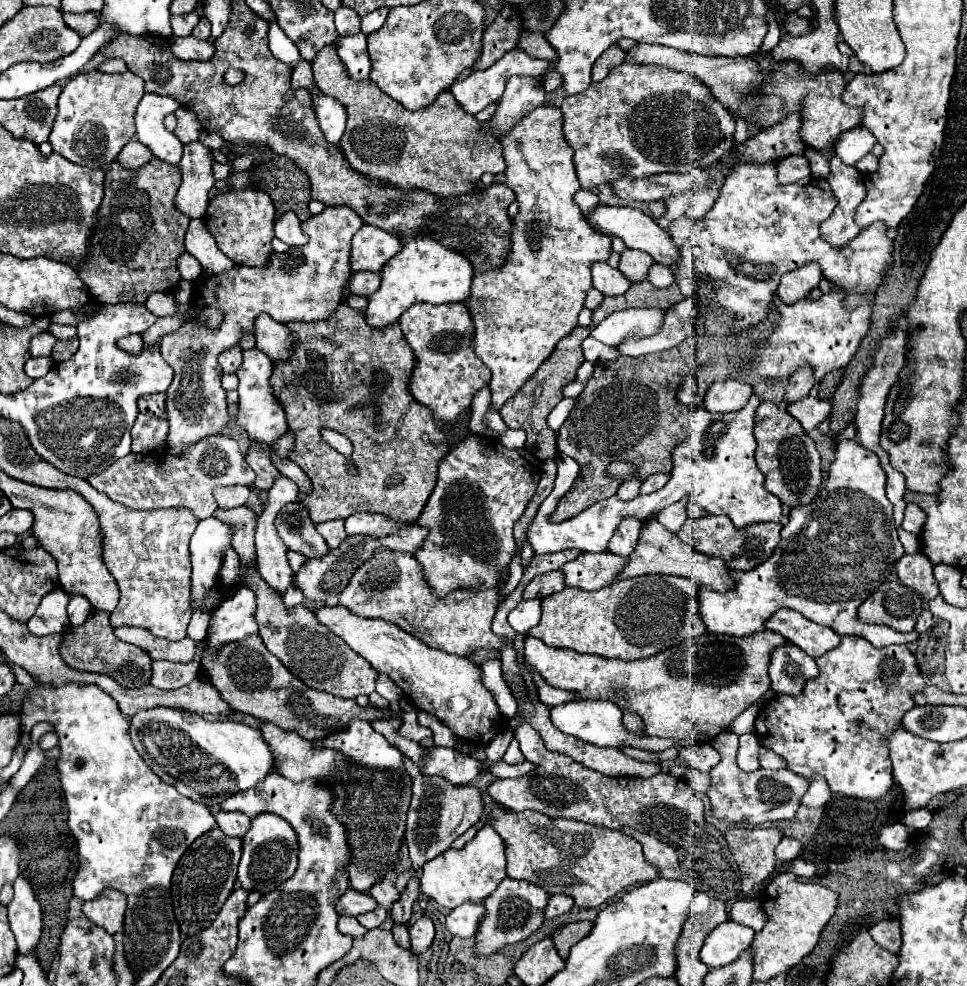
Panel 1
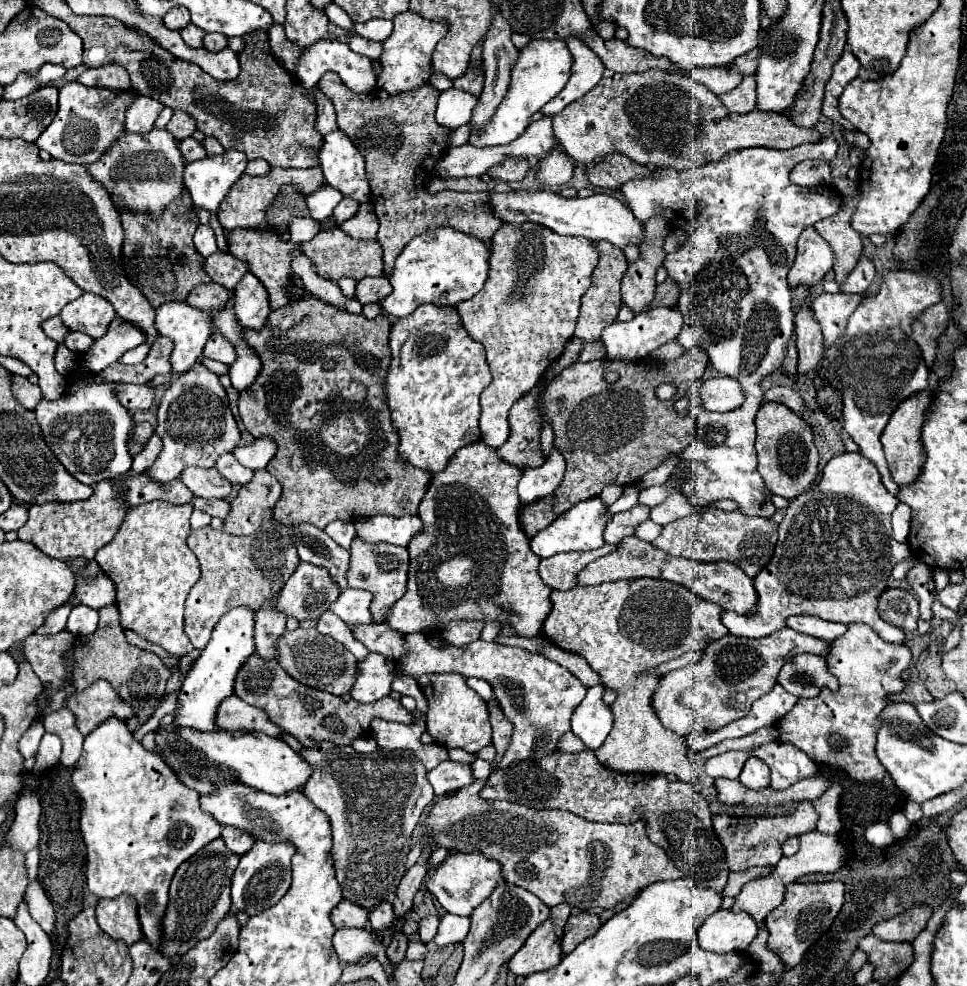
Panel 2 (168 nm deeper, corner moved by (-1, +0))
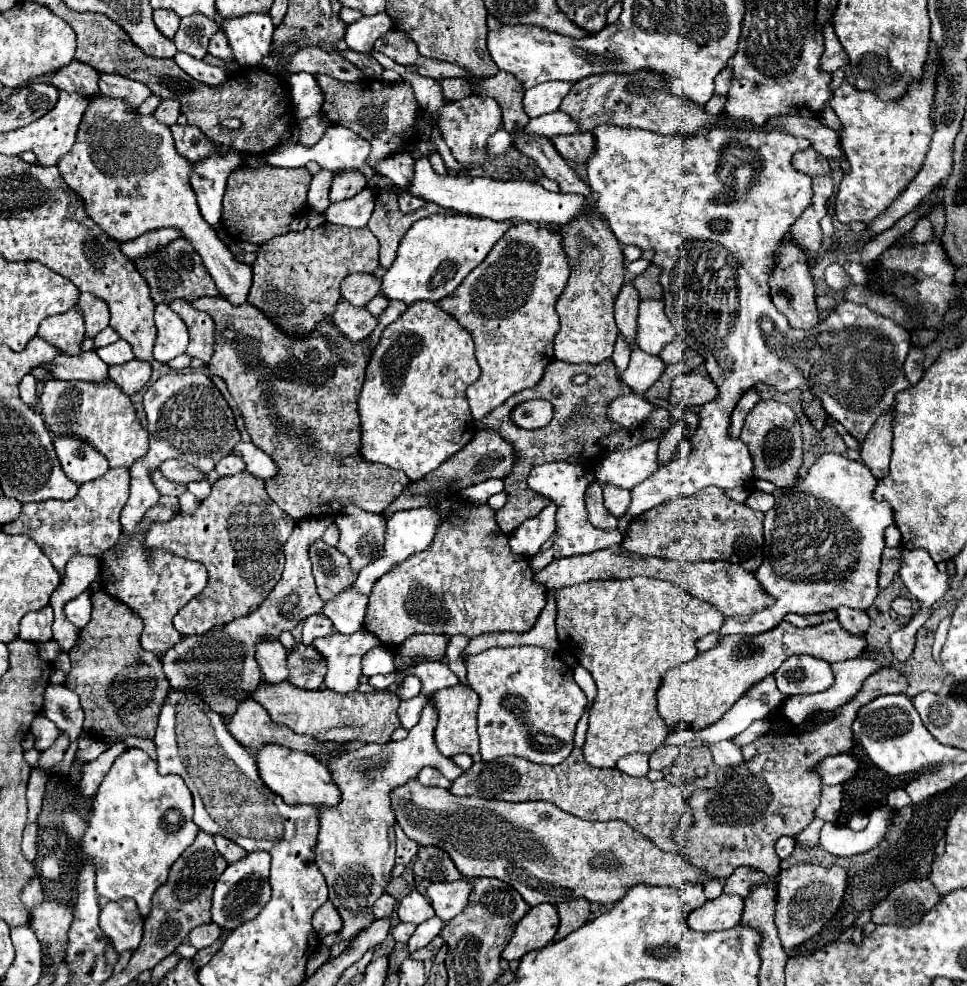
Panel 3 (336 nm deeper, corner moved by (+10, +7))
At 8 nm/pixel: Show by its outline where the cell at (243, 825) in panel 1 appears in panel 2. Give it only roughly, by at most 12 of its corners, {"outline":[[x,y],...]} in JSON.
{"outline":[[231,826],[221,838],[233,854],[247,854],[253,846],[251,834]]}

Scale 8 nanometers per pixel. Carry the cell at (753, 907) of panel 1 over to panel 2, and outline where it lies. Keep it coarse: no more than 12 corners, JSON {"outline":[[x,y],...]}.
{"outline":[[813,830],[799,852],[743,886],[731,910],[757,924],[783,902],[785,886],[845,862],[837,836]]}

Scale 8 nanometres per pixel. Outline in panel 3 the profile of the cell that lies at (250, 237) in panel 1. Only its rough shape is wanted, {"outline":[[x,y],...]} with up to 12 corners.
{"outline":[[368,227],[272,237],[248,303],[288,335],[332,317],[340,283],[378,269]]}

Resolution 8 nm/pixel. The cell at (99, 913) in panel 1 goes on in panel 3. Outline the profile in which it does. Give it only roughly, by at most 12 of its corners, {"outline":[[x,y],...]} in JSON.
{"outline":[[134,899],[108,901],[100,929],[114,949],[134,951],[142,917]]}

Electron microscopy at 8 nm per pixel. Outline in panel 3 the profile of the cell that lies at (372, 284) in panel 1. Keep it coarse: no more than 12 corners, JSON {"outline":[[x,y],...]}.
{"outline":[[352,273],[342,281],[342,297],[364,307],[380,293],[374,273]]}

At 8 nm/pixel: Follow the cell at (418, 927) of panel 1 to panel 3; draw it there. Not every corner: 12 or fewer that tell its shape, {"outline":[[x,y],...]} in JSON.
{"outline":[[412,891],[400,901],[400,921],[420,925],[434,917],[424,895]]}

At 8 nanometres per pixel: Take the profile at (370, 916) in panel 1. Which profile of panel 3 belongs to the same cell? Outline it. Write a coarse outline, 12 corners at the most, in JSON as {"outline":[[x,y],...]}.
{"outline":[[384,893],[372,907],[376,919],[392,915],[394,897]]}

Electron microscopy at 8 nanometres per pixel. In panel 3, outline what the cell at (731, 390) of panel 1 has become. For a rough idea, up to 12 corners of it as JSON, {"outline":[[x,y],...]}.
{"outline":[[686,373],[672,383],[672,401],[686,407],[716,399],[708,375]]}

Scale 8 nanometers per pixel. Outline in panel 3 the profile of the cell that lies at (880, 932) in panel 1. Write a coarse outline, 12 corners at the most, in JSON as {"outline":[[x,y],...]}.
{"outline":[[928,879],[908,881],[872,911],[874,925],[916,925],[940,901]]}

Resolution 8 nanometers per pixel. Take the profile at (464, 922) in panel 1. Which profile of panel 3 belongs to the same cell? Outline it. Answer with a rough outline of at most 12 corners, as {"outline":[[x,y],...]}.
{"outline":[[440,917],[420,923],[408,939],[408,951],[426,947],[446,921]]}

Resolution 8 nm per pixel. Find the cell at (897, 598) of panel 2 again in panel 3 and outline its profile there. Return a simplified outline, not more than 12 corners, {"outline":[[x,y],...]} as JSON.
{"outline":[[906,597],[892,599],[898,615],[912,617],[912,603]]}

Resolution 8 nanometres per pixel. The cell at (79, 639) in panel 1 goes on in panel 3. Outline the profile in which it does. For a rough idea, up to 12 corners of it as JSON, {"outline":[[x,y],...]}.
{"outline":[[102,589],[66,687],[104,743],[154,737],[170,689],[142,621]]}

